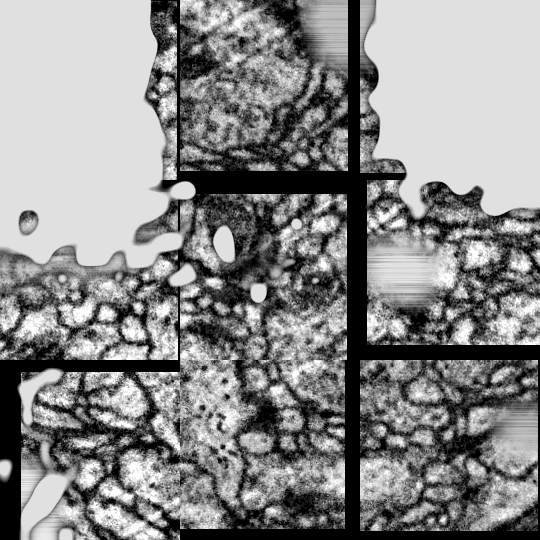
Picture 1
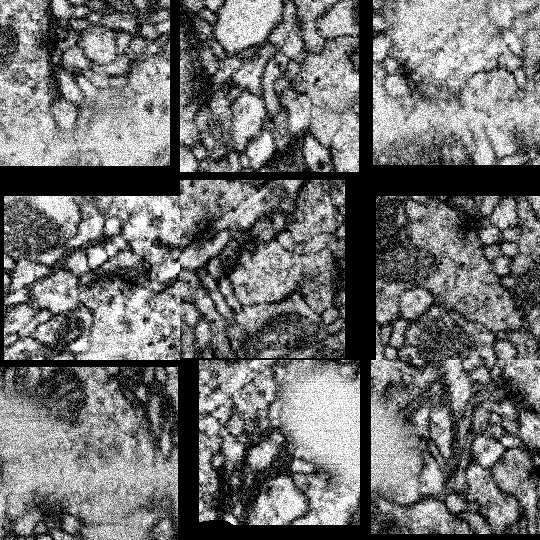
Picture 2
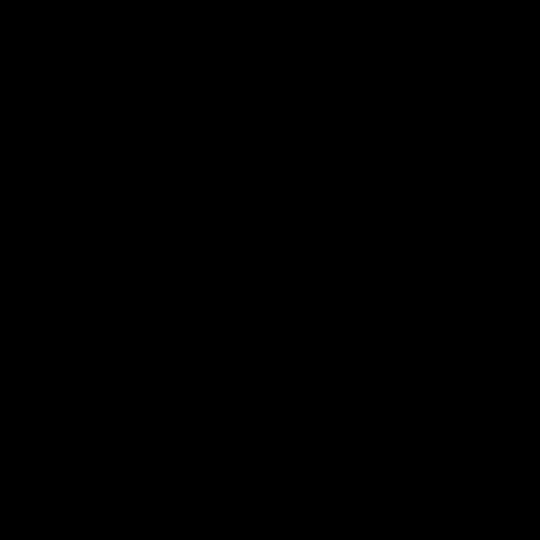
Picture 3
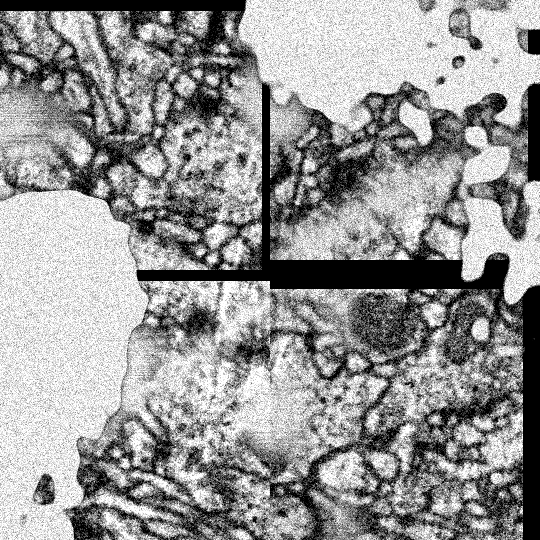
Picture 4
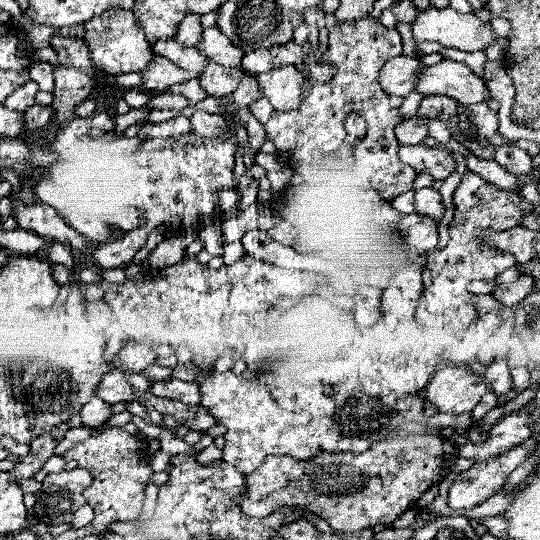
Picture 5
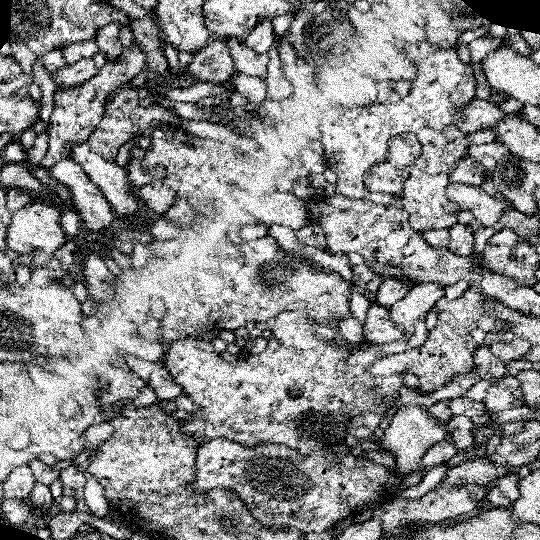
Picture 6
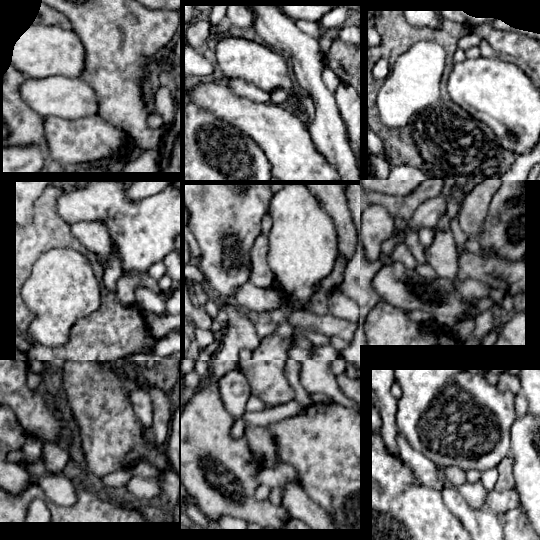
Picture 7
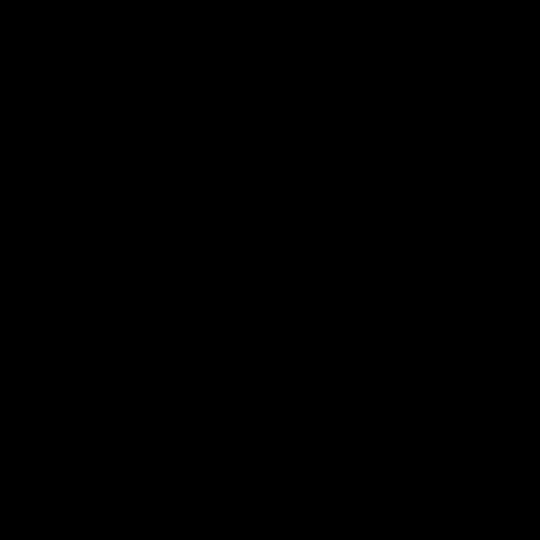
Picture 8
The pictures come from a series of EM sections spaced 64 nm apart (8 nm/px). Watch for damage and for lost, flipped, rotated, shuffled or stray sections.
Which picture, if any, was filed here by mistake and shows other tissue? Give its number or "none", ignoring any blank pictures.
7

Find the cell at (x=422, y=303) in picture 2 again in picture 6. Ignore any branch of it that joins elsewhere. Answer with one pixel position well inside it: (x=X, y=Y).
(x=462, y=243)

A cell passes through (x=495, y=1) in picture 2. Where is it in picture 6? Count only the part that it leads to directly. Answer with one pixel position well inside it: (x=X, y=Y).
(x=378, y=329)

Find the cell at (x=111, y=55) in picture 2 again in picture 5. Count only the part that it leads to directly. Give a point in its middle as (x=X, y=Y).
(x=284, y=88)

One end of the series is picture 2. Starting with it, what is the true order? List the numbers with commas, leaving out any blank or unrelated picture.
2, 1, 4, 5, 6

